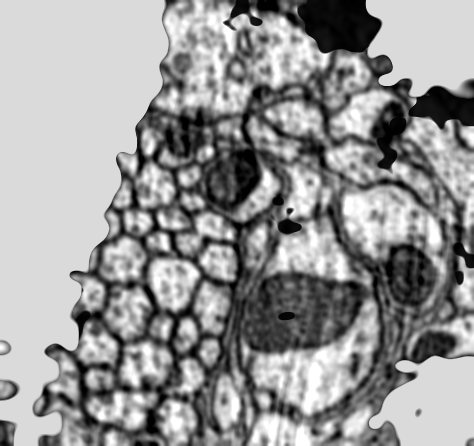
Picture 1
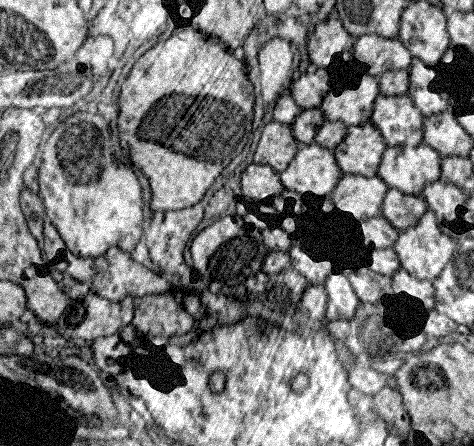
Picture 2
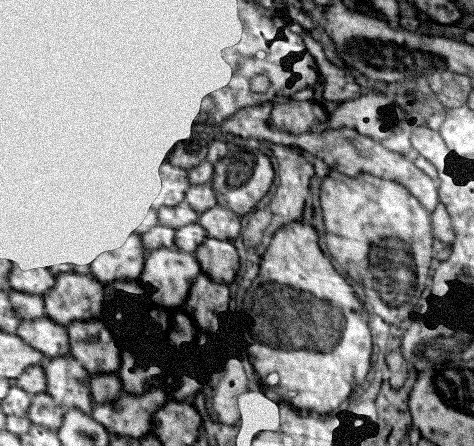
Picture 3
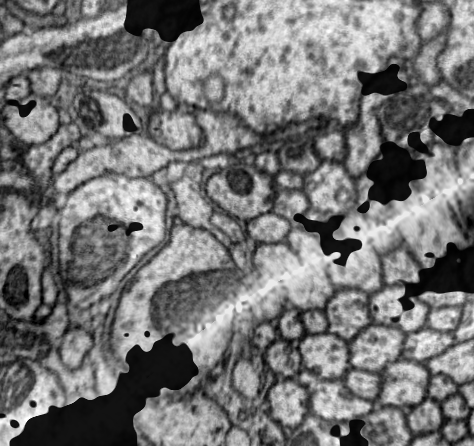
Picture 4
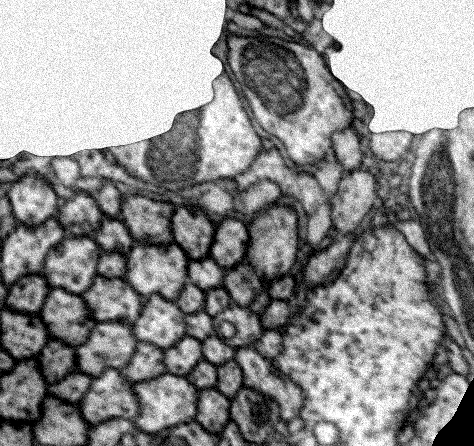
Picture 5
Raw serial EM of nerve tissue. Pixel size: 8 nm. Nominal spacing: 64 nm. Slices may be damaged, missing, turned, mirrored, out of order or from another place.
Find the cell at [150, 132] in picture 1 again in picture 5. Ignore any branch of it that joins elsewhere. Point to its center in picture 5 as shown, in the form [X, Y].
[269, 344]

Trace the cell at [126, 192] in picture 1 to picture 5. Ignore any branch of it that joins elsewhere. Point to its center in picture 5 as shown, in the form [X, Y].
[215, 350]

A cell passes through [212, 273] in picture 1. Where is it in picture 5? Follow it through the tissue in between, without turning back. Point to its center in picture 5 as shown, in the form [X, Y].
[190, 229]

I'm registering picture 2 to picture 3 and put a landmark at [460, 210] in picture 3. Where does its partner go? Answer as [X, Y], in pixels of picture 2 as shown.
[15, 220]

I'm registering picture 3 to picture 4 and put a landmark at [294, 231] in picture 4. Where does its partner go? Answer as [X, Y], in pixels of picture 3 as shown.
[198, 224]

